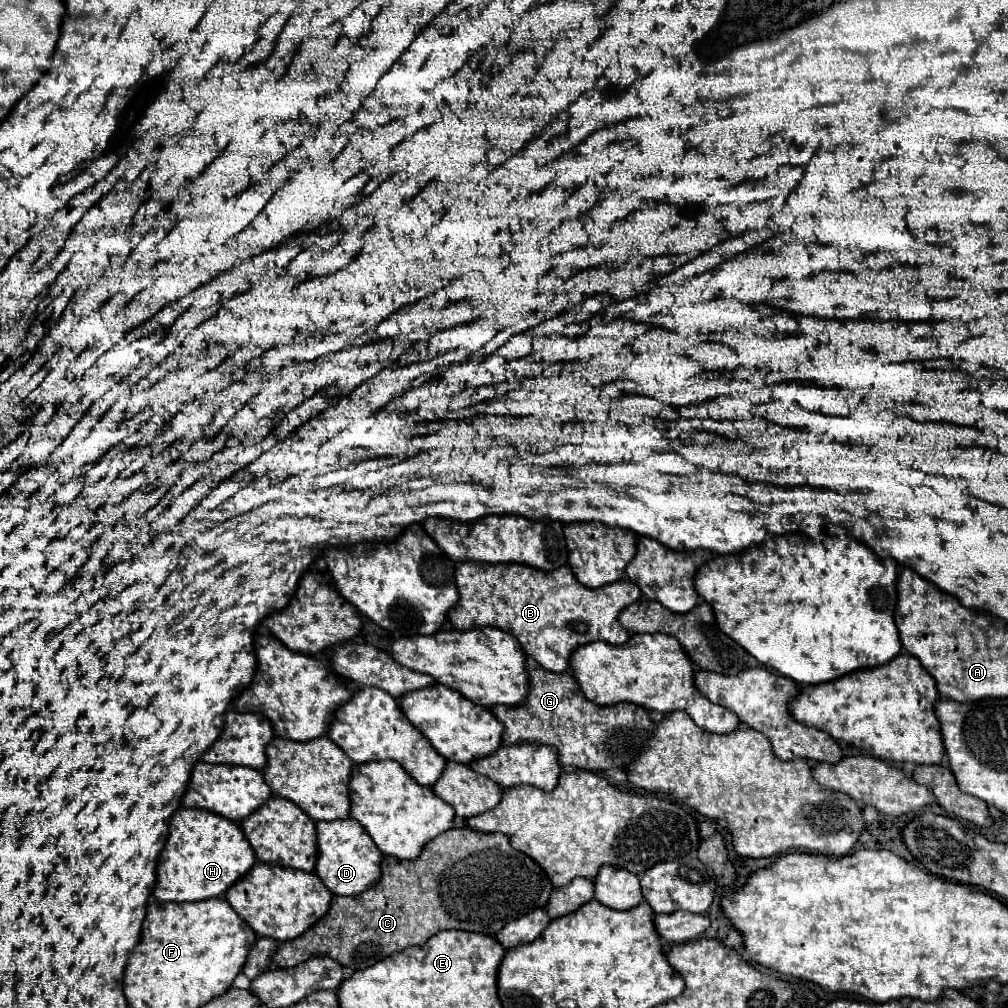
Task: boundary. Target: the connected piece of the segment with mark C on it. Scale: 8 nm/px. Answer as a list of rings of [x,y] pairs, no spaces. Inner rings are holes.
[[[469,827],[449,829],[429,841],[415,861],[401,861],[397,857],[385,857],[381,865],[381,879],[375,887],[367,889],[357,897],[339,897],[331,901],[329,913],[319,919],[309,931],[293,941],[279,943],[279,949],[273,961],[279,967],[295,967],[311,957],[331,957],[343,967],[353,971],[371,967],[391,953],[405,951],[407,947],[425,945],[429,937],[447,929],[475,931],[489,937],[495,937],[505,923],[527,915],[529,911],[541,909],[547,905],[551,891],[555,889],[551,879],[545,875],[541,865],[529,855],[515,851],[503,833],[479,833]]]

